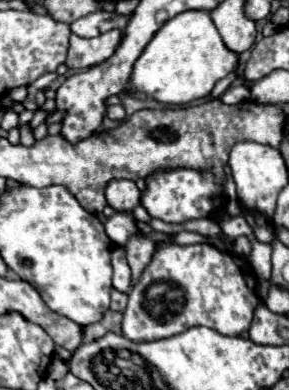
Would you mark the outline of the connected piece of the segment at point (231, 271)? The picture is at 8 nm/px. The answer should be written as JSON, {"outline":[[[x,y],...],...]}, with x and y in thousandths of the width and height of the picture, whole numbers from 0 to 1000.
{"outline":[[[557,623],[446,746],[446,777],[426,797],[426,859],[453,874],[536,874],[682,833],[730,838],[772,859],[827,859],[862,844],[896,777],[889,715],[855,695],[855,674],[834,659],[723,623],[640,633]]]}

